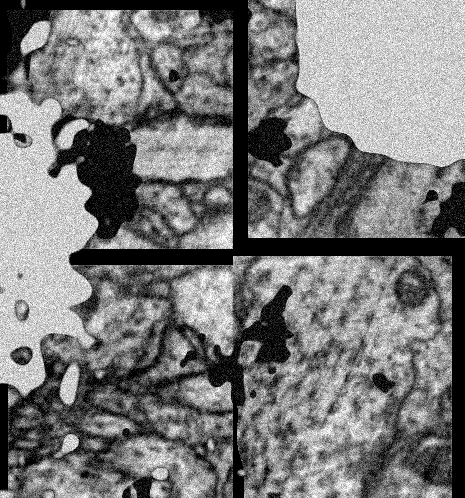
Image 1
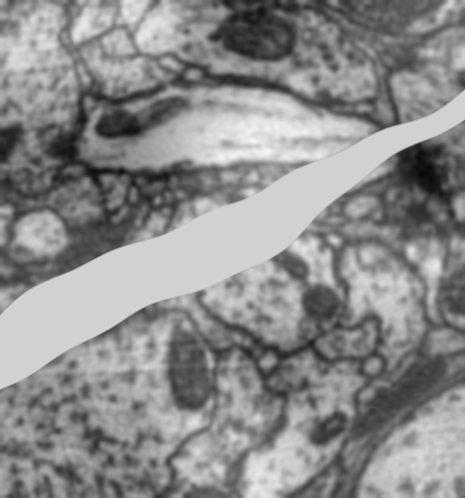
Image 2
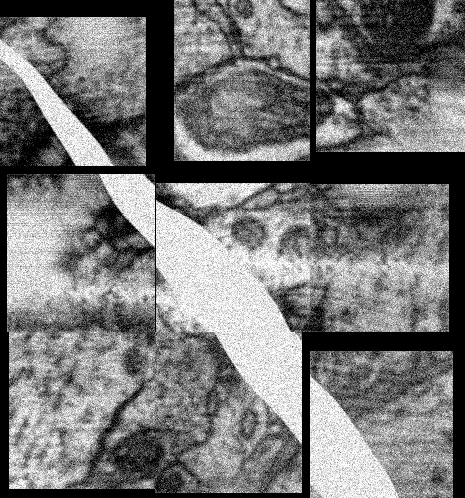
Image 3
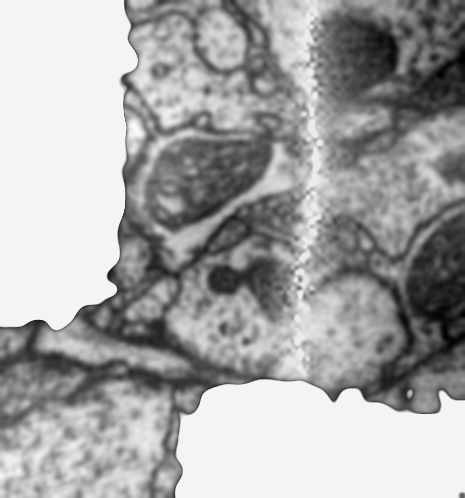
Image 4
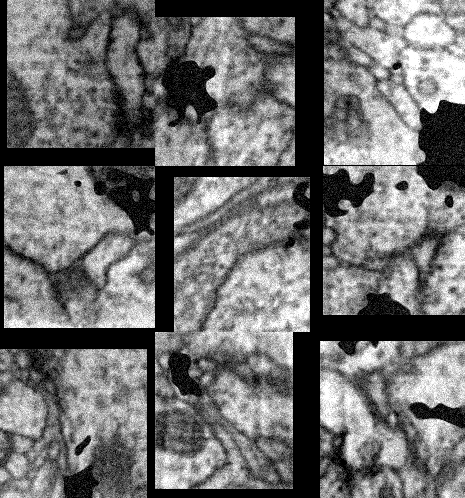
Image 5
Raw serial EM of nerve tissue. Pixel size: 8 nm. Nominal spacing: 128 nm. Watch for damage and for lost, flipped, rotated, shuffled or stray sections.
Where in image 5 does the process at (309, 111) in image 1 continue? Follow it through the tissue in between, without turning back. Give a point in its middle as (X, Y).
(375, 492)

